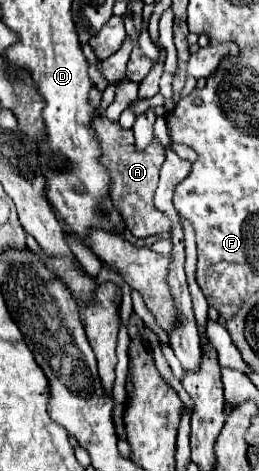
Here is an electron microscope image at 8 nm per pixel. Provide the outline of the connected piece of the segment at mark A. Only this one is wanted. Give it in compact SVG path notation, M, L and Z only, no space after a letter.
M98 116L92 122L100 142L100 162L108 166L108 174L112 174L112 202L114 208L126 220L126 226L134 238L148 238L170 230L170 220L154 208L154 190L158 186L158 172L164 162L164 146L158 138L154 138L144 150L136 150L132 130L124 130L118 122L108 120L106 116Z

